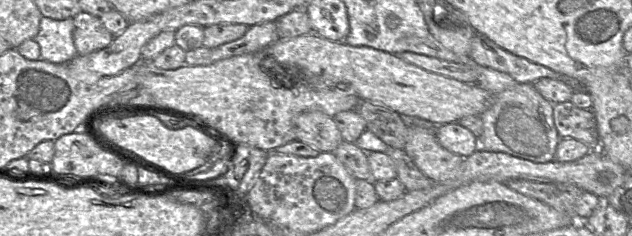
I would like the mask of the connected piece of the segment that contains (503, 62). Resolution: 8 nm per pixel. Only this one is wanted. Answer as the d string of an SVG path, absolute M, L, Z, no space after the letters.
M477 32L471 39L469 57L478 65L506 73L519 83L534 83L541 78L550 78L569 85L574 92L585 92L581 83L574 78L516 56Z

